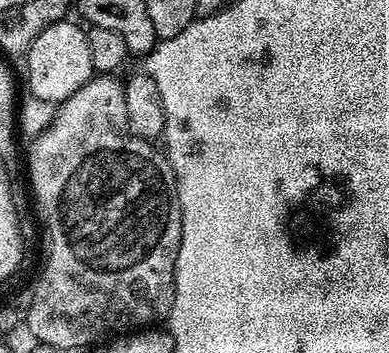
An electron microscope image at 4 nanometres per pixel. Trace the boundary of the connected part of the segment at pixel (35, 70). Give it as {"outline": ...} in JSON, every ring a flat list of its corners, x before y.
{"outline":[[61,20,50,24,30,44,26,55,28,61,28,91,27,93,38,100,50,100,57,104,65,102,82,84,94,77,90,64,90,48,88,35,83,25,75,26,69,20]]}

